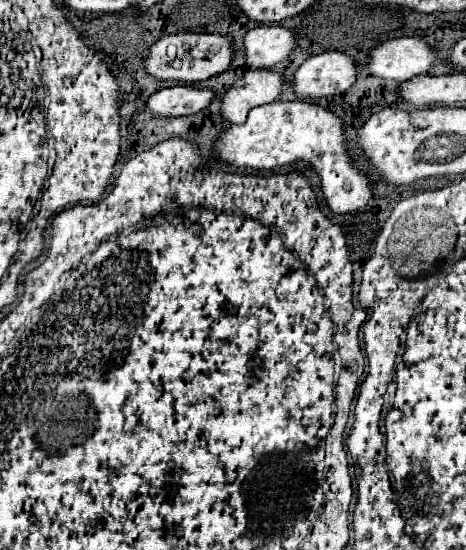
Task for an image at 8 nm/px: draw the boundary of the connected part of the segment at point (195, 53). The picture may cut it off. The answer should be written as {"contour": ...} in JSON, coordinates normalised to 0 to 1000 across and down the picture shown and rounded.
{"contour":[[[378,60],[378,64],[339,67],[322,82],[318,104],[305,111],[305,125],[313,136],[335,144],[416,151],[485,129],[494,107],[498,107],[498,89],[494,89],[494,71],[485,67],[455,60]]]}

